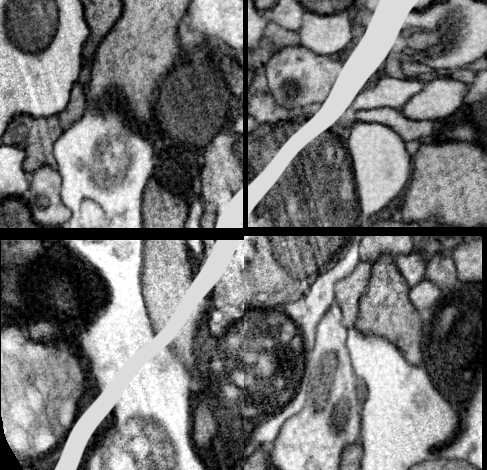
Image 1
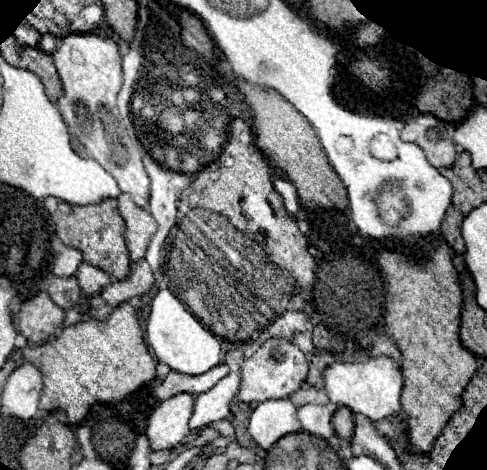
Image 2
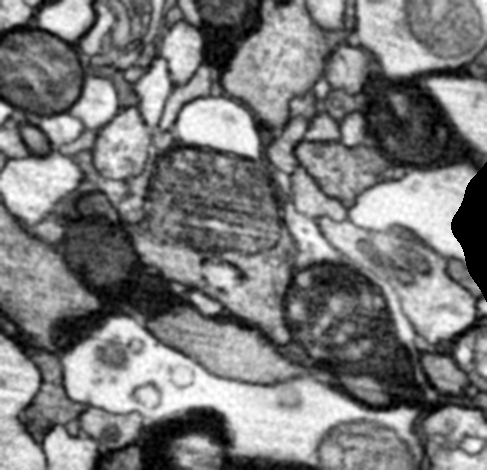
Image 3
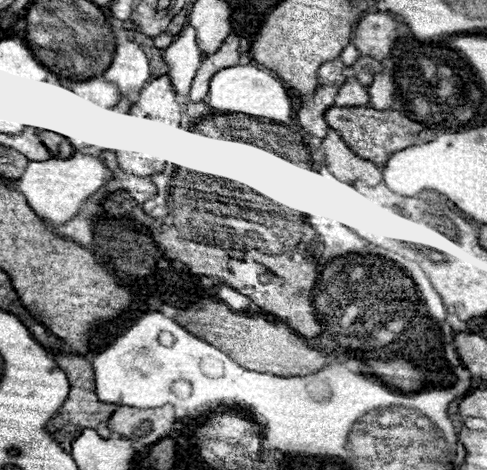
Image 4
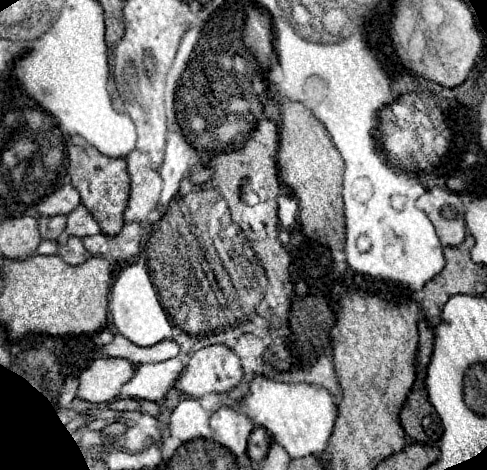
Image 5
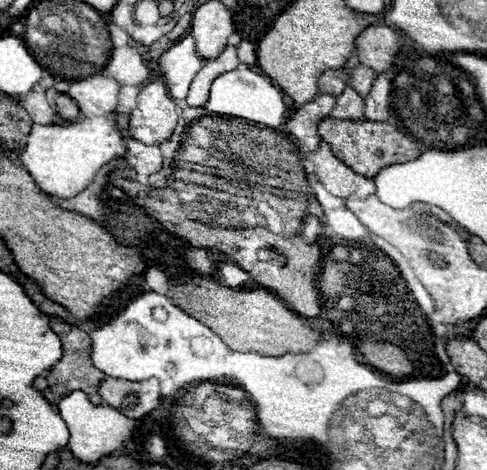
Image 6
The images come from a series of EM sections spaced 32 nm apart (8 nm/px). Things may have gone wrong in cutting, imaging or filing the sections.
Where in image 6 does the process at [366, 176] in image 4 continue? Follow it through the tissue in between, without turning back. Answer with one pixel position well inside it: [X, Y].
[339, 180]

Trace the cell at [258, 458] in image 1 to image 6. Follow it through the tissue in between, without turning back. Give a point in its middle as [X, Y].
[468, 358]

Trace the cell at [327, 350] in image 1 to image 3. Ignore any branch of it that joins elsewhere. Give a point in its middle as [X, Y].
[440, 309]

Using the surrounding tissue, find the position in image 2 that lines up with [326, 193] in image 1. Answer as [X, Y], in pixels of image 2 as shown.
[208, 285]

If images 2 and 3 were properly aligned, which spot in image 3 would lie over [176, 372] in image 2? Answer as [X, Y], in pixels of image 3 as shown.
[204, 94]

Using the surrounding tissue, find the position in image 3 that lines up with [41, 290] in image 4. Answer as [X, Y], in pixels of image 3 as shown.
[13, 291]

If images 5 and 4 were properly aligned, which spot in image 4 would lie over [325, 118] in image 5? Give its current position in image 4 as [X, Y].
[289, 381]

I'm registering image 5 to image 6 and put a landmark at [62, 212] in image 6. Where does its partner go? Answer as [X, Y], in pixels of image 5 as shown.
[343, 382]

